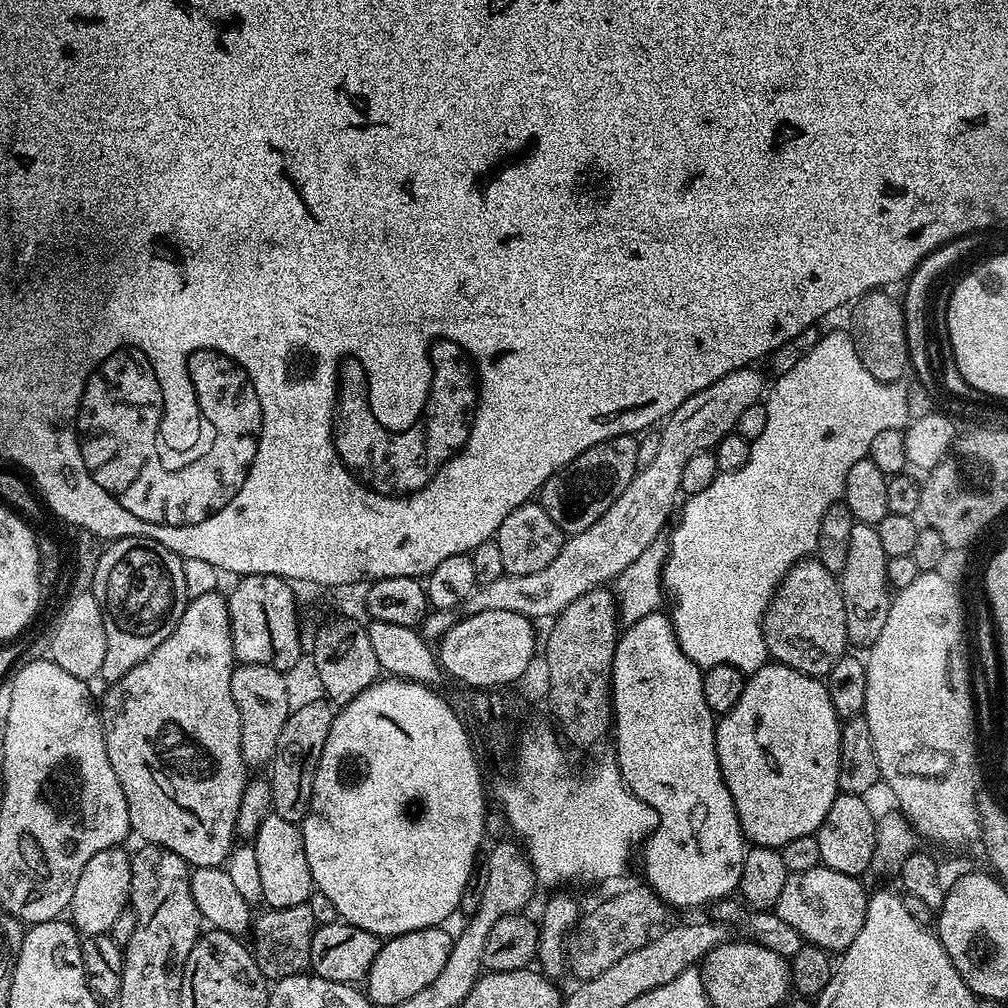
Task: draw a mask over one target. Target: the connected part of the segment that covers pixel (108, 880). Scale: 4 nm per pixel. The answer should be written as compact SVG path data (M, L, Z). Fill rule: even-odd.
M117 846L94 854L94 858L86 862L81 877L78 878L70 905L70 920L85 937L109 933L118 914L129 907L132 861L129 853L127 851L124 853L124 850L123 847Z

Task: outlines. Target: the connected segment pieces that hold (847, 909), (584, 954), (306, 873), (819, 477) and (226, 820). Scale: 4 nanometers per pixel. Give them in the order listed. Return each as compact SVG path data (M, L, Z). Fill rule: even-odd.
M824 865L814 870L789 873L775 911L783 921L798 930L807 943L832 954L848 948L857 937L868 912L868 892L857 877L840 874Z
M646 886L620 892L617 896L602 901L589 916L587 913L581 919L578 927L571 933L568 942L568 967L571 975L576 975L575 979L583 982L598 978L598 974L610 970L610 966L614 966L618 958L626 958L626 954L648 943L653 933L665 923L664 910L665 902Z
M269 814L258 826L254 847L258 854L258 875L262 882L263 903L268 908L289 908L308 903L314 885L310 862L306 862L306 846L301 825L291 824L286 822L286 818Z
M847 331L828 332L821 335L816 345L798 362L796 366L784 376L775 377L770 391L766 396L766 430L756 440L751 441L748 450L748 461L741 468L735 468L732 472L720 472L702 494L694 494L683 501L679 509L680 521L676 524L672 536L668 540L668 559L664 562L664 588L667 595L672 596L672 612L670 619L672 629L676 632L678 642L686 654L702 670L717 668L720 664L728 664L737 668L739 672L751 674L758 671L769 659L768 647L764 641L764 611L767 610L772 596L776 593L777 586L784 579L784 575L792 569L792 565L800 560L811 557L816 551L816 543L820 537L820 523L826 514L826 510L832 504L837 503L843 497L846 474L854 462L865 459L870 450L870 442L882 430L903 429L909 423L908 416L908 392L903 388L904 384L884 383L874 378L865 366L858 360L851 338Z
M219 591L207 592L201 596L193 596L189 599L187 606L184 608L182 618L176 624L176 629L170 634L170 638L166 638L166 642L162 642L158 647L152 651L150 655L138 666L134 666L128 673L121 678L121 680L115 681L111 685L112 688L104 696L104 708L102 704L102 727L104 729L104 745L108 751L108 757L110 758L110 766L114 770L114 774L118 778L118 786L122 786L122 794L126 798L126 806L128 807L128 813L130 814L130 822L132 823L132 832L135 835L141 836L141 841L149 844L160 844L166 850L174 850L174 854L178 854L182 859L186 861L193 869L198 868L219 868L227 861L227 858L231 852L234 851L234 843L232 844L232 836L237 835L236 830L236 816L240 813L240 803L242 802L242 794L244 793L244 786L246 783L246 765L242 758L242 750L240 749L240 743L242 742L242 726L240 725L240 719L238 718L238 706L234 706L234 694L230 690L230 678L232 677L232 670L234 667L234 657L232 654L232 631L230 630L230 614L228 613L228 601Z

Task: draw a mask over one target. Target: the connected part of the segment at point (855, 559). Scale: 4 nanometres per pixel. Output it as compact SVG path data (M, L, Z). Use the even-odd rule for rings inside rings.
M853 523L846 550L846 566L838 573L840 593L846 612L846 634L853 649L867 650L882 634L890 603L890 585L886 578L888 556L882 550L875 527ZM856 647L856 648L855 648Z

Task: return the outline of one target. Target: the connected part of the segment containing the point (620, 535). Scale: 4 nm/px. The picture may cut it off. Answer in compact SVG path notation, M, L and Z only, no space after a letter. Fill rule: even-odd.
M749 366L734 370L726 374L726 378L718 378L718 382L706 386L706 390L686 398L686 402L682 402L682 406L678 406L663 421L654 462L637 471L632 484L624 488L610 510L606 510L606 514L602 514L594 526L576 536L568 536L562 550L558 550L558 558L554 558L546 570L521 576L506 574L495 582L477 586L470 598L464 600L463 611L471 614L486 610L510 610L529 618L555 618L561 610L570 606L570 602L582 598L582 594L605 587L619 578L622 570L626 570L626 566L630 566L630 562L634 562L634 558L638 558L646 546L661 539L663 532L660 531L672 507L673 512L677 507L676 496L681 495L680 479L686 462L690 462L694 454L715 449L717 442L735 429L738 418L742 418L742 410L750 410L750 406L761 403L766 384L764 388L764 376L758 369Z

